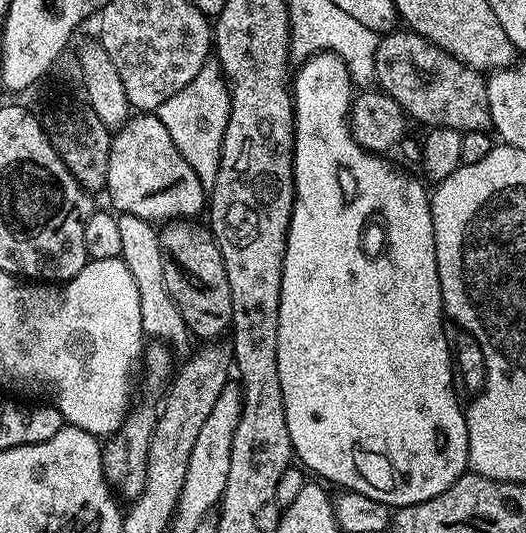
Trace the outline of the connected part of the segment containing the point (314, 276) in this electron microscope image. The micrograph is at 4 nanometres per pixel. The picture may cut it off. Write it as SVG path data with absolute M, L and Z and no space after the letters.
M322 51L314 53L312 57L304 62L301 70L296 70L295 76L291 81L291 92L293 95L293 214L291 223L287 231L287 243L285 244L285 258L283 259L283 271L281 272L281 298L279 299L279 347L277 348L277 366L279 367L279 383L283 391L283 407L287 415L287 431L291 435L293 452L296 460L310 474L318 473L326 482L334 481L341 489L350 489L359 495L367 495L367 499L375 499L379 503L390 507L400 507L403 505L414 505L423 503L427 499L435 499L435 495L443 495L451 483L455 483L469 469L469 432L465 422L465 409L457 402L457 393L453 390L455 385L455 362L451 352L450 338L445 338L446 318L443 316L443 306L441 304L441 284L439 283L439 271L437 270L437 256L435 255L435 227L433 226L433 216L429 206L430 190L425 190L426 182L420 176L412 177L405 169L400 169L397 165L392 165L385 155L378 155L364 149L353 138L353 133L349 129L349 109L353 105L355 96L355 82L349 76L347 67L343 59L339 59L333 53Z

